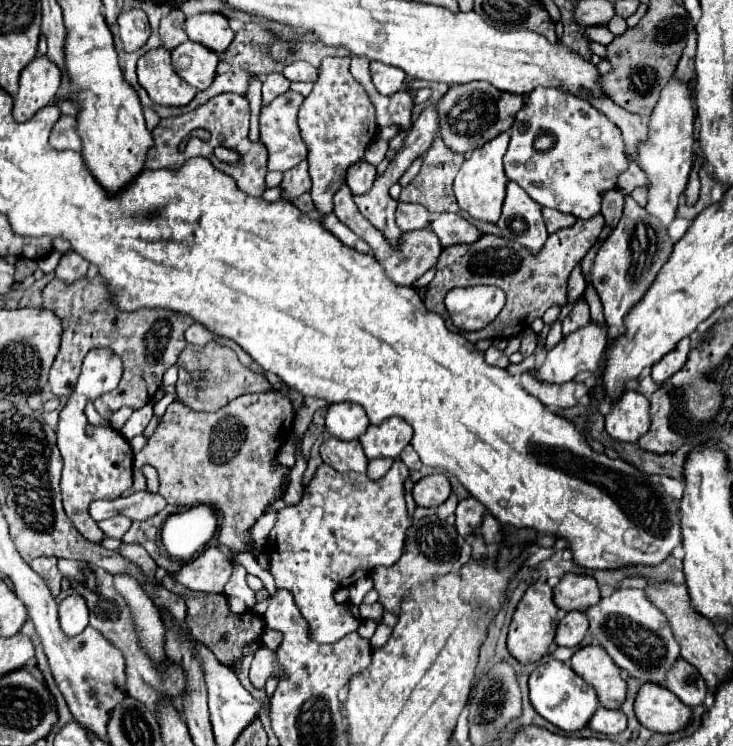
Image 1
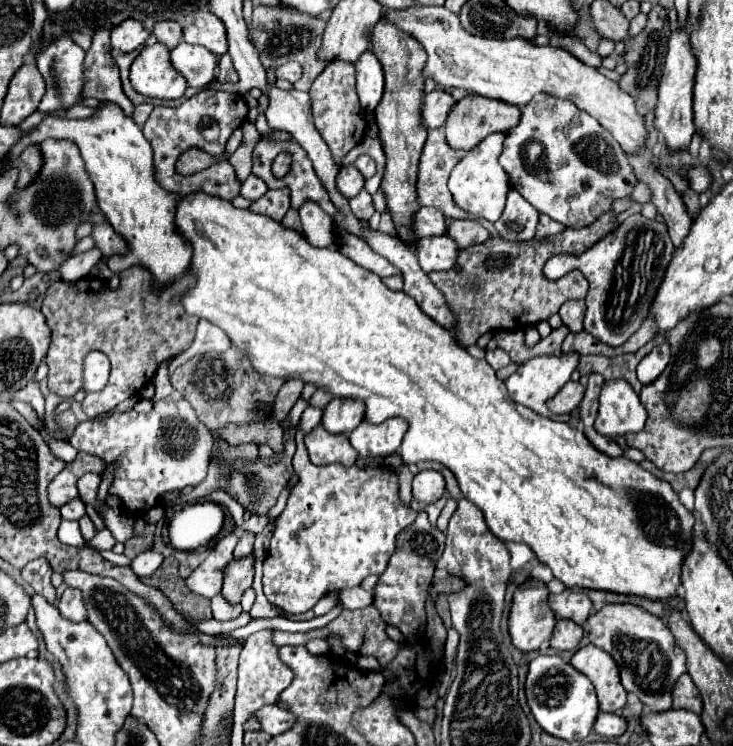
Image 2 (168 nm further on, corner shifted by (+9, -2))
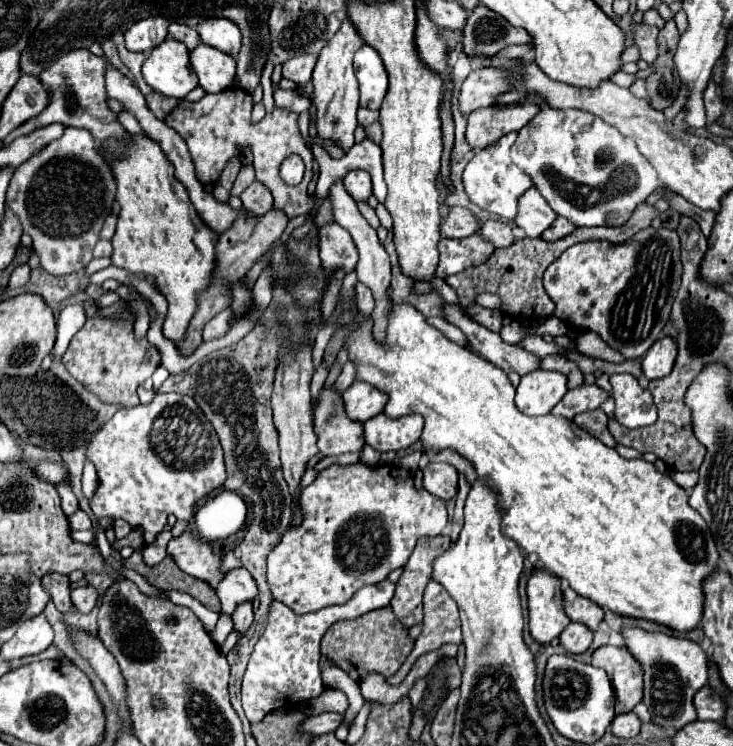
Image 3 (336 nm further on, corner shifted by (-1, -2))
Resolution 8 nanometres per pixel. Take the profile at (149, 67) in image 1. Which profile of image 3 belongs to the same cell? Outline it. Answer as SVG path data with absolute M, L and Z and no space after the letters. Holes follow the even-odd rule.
M172 38L148 54L142 76L154 92L180 100L198 86L198 78L188 62L188 48Z

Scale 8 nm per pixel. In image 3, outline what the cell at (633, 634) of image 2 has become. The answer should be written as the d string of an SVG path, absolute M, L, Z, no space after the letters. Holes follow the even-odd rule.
M638 626L622 628L622 636L624 636L626 650L640 662L640 666L644 670L644 700L642 702L650 708L652 722L666 728L666 730L680 730L688 722L696 720L692 698L694 698L694 692L698 688L706 686L706 678L708 678L708 656L706 656L706 652L694 640L676 638L676 636L670 636L670 634L646 632Z

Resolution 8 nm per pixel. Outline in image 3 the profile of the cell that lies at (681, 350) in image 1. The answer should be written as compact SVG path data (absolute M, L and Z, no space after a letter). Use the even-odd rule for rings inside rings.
M670 336L656 340L656 344L644 354L642 370L648 380L668 376L676 360L676 342Z

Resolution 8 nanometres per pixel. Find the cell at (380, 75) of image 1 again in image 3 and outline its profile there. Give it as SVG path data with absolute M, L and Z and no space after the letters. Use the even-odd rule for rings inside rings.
M364 44L354 56L354 72L360 82L360 106L378 110L388 90L388 74L378 52Z

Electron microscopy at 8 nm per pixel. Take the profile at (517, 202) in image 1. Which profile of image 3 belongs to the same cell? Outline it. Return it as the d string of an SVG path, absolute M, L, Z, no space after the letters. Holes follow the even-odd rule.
M528 188L518 198L518 214L514 218L516 226L526 232L528 238L538 238L542 232L556 220L556 212L548 206L548 202L534 192L534 188Z

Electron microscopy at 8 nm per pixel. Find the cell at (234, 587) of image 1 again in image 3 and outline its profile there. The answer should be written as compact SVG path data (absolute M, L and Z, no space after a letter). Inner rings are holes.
M220 616L220 620L218 620L218 624L216 624L216 628L214 628L214 632L212 632L212 636L214 636L214 640L218 642L218 644L222 644L224 642L224 638L232 632L232 628L234 628L234 622L232 622L232 616Z

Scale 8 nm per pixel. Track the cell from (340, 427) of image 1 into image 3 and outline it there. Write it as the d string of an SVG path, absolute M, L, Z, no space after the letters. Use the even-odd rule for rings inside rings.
M356 380L346 392L344 392L344 410L346 416L354 422L366 422L374 416L378 416L386 406L384 392L376 390L374 386Z

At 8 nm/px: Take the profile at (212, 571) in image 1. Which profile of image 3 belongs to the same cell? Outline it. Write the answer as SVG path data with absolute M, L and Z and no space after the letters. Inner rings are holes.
M232 568L218 582L216 594L220 598L222 612L232 614L240 602L252 600L258 594L258 586L252 582L252 576L246 568Z

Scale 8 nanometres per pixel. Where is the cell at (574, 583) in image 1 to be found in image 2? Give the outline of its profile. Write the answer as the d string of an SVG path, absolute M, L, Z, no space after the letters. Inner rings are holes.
M564 590L562 594L550 594L548 604L556 618L568 618L576 624L584 624L592 612L592 602L584 592Z

